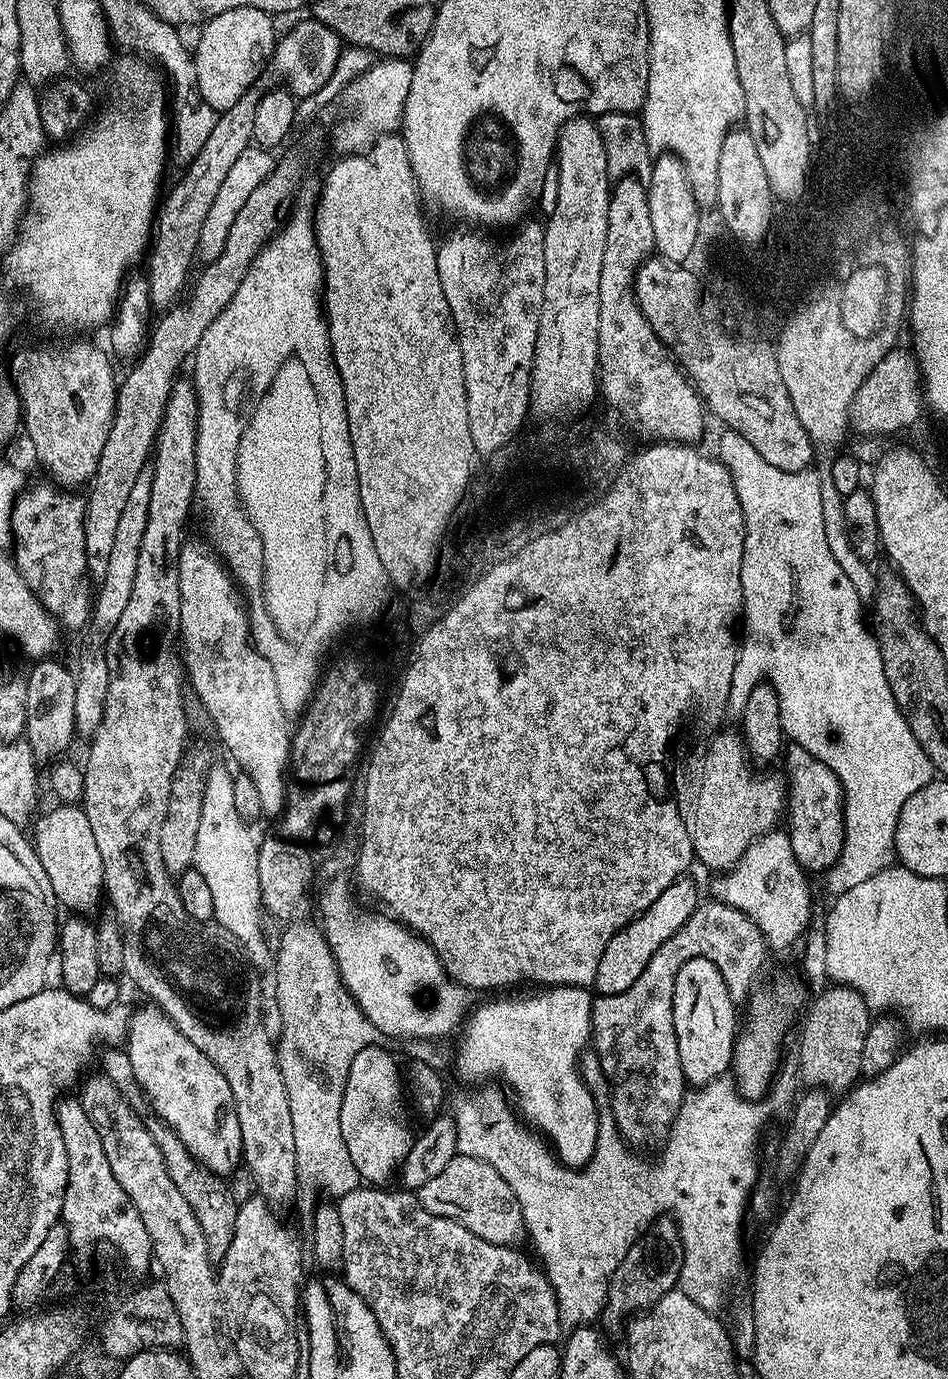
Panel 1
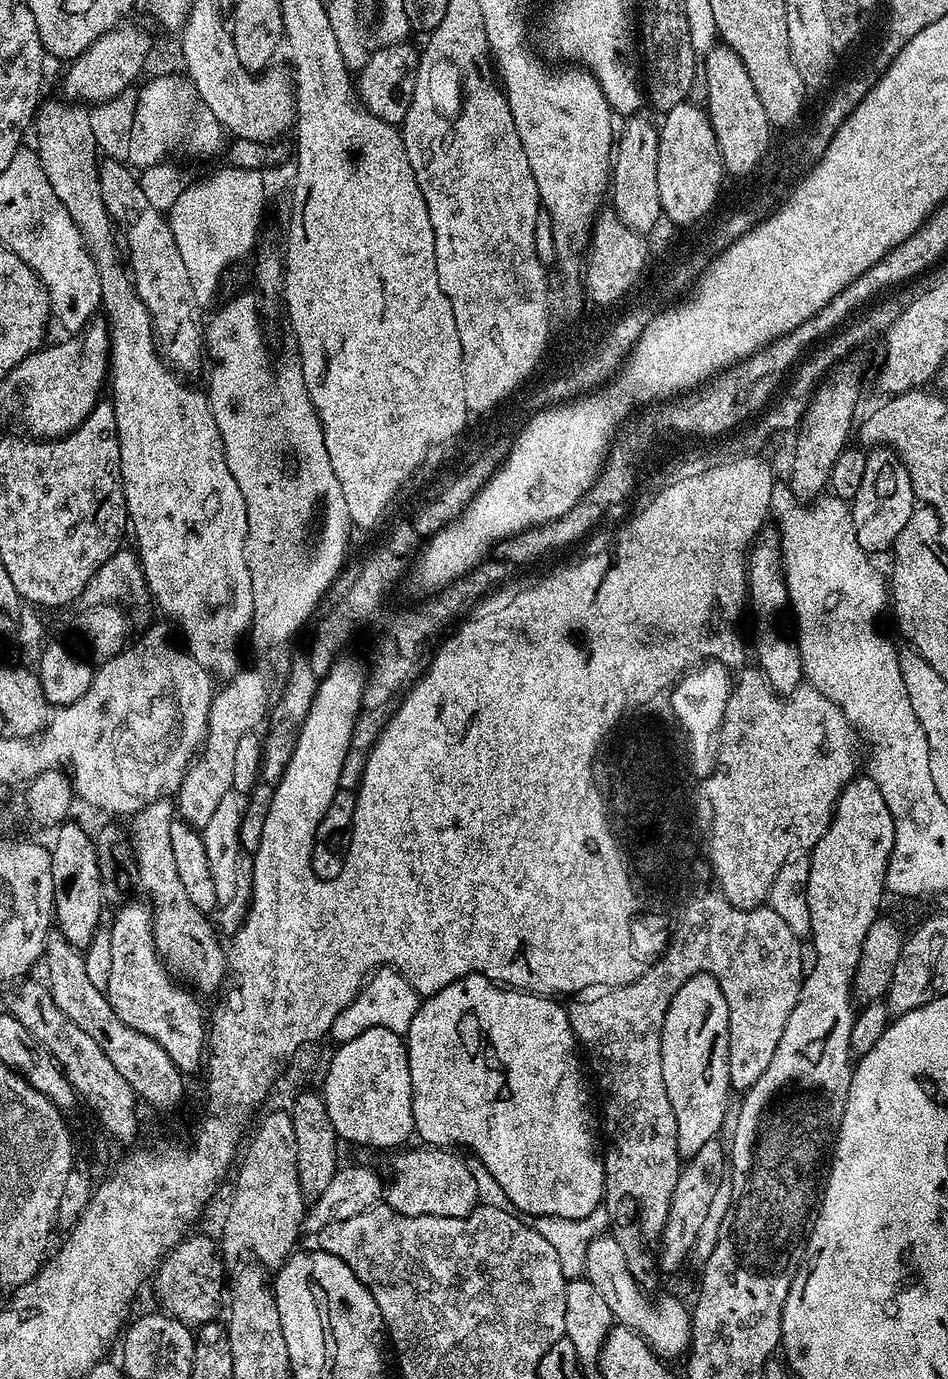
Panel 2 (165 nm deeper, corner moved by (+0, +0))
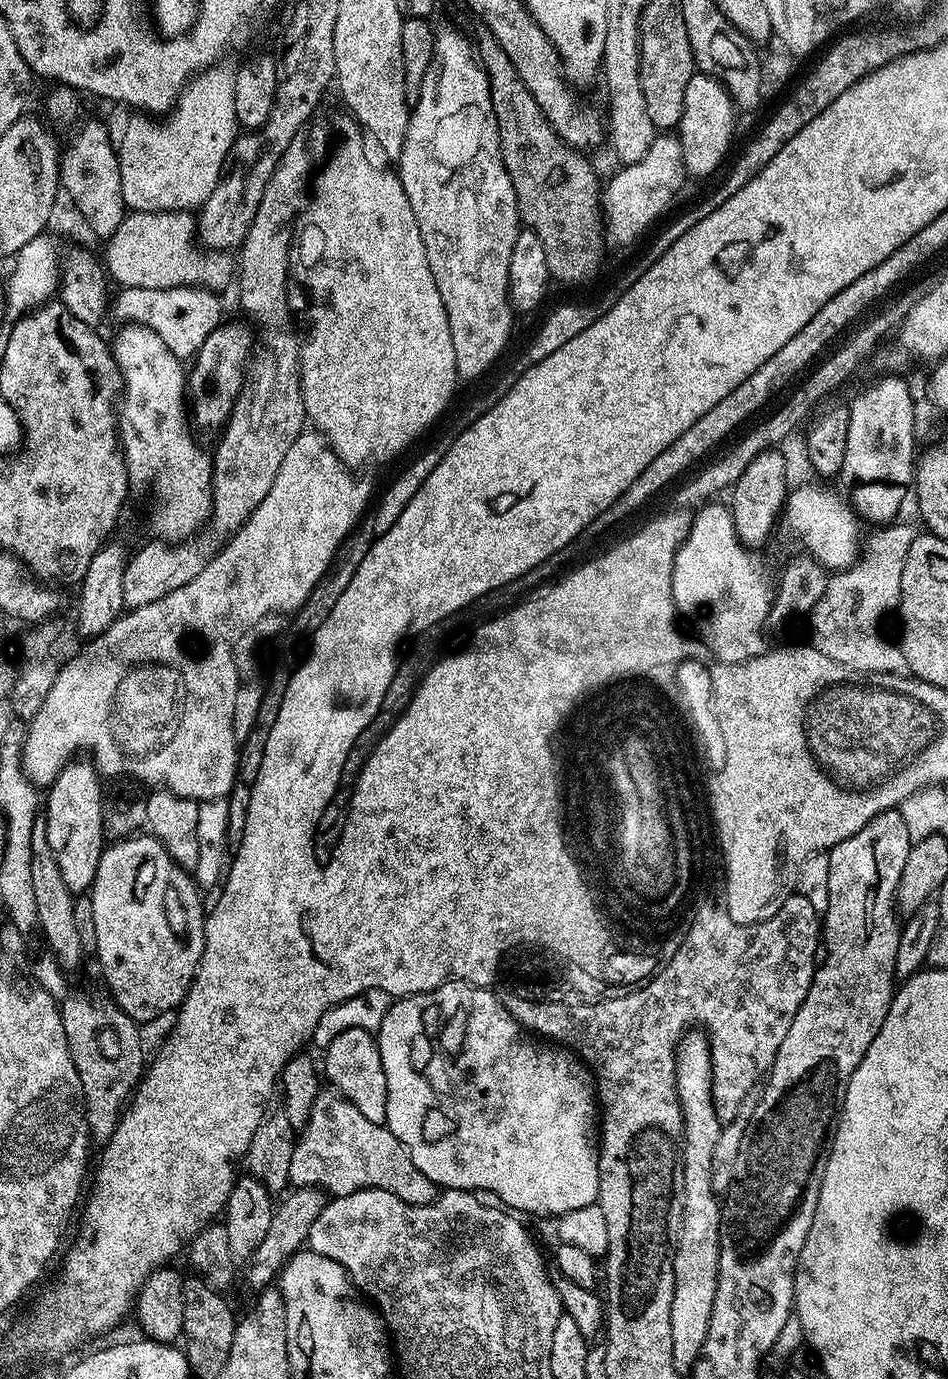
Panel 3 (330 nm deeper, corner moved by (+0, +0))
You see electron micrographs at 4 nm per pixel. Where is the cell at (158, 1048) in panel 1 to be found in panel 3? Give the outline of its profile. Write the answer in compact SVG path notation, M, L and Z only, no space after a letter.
M137 834L117 839L105 847L90 895L94 906L94 931L98 933L94 956L100 959L112 1000L137 1022L159 1020L163 1012L175 1013L188 995L204 953L206 904L200 901L202 892L195 879L178 867L155 836Z

